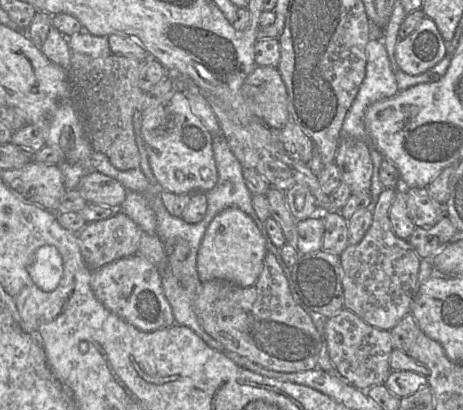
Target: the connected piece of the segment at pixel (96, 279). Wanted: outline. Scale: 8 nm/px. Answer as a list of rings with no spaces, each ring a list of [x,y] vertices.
[[[138,253],[93,271],[91,287],[105,308],[137,330],[152,332],[175,324],[170,304],[162,289],[159,270]]]

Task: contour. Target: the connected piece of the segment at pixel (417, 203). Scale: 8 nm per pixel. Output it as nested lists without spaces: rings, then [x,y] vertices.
[[[407,188],[406,195],[407,213],[416,227],[432,227],[446,216],[445,205],[434,200],[426,188]]]

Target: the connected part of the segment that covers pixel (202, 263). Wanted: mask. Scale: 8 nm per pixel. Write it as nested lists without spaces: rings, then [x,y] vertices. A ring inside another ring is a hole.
[[[229,207],[208,225],[197,253],[197,272],[202,283],[220,279],[241,287],[255,284],[263,270],[263,260],[268,252],[266,240],[255,221],[237,207]]]

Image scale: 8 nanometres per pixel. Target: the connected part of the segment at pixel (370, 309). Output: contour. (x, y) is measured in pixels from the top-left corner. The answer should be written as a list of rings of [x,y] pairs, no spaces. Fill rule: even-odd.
[[[385,188],[380,193],[370,228],[358,244],[348,245],[339,255],[343,269],[344,308],[370,326],[386,331],[390,331],[410,313],[420,285],[418,275],[421,258],[407,240],[395,235],[389,218],[396,191],[396,188]]]

